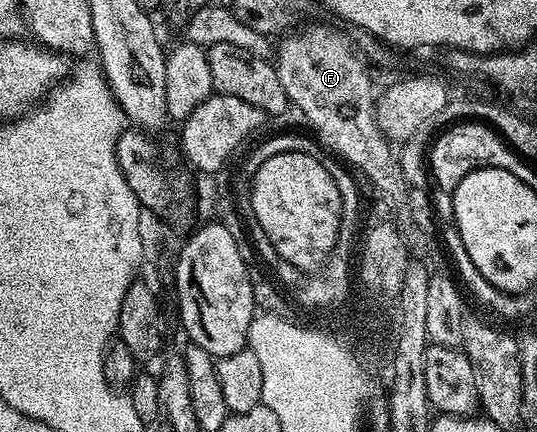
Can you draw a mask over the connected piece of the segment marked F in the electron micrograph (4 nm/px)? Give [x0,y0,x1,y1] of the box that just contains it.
[274,27,411,206]

